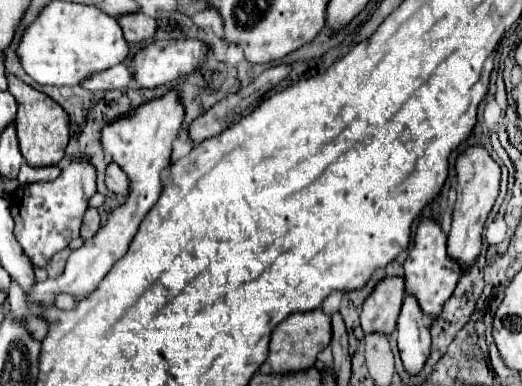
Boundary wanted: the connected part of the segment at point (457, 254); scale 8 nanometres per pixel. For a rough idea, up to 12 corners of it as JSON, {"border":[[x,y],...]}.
{"border":[[483,147],[457,157],[447,253],[471,267],[499,197],[501,169]]}

